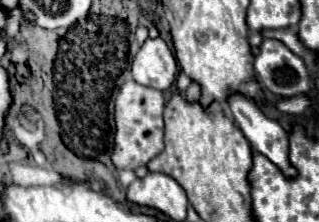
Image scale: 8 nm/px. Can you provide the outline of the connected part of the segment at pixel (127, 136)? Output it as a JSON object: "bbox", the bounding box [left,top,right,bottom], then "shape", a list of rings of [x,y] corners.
{"bbox":[113,80,165,168],"shape":[[[129,80],[121,86],[115,100],[115,146],[113,164],[121,168],[139,168],[163,150],[163,106],[165,96],[155,88]]]}

